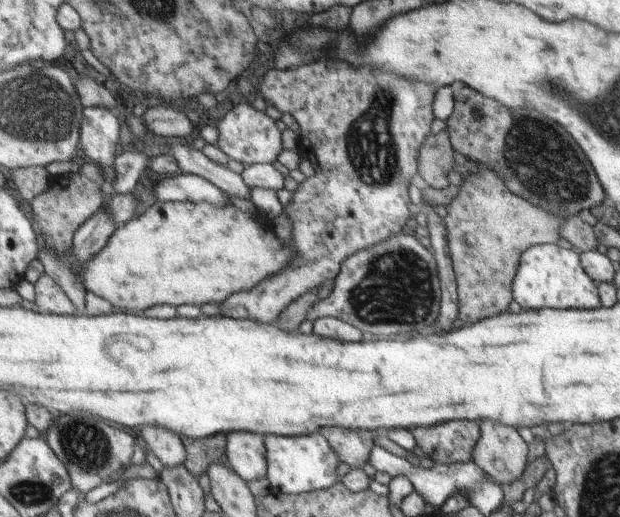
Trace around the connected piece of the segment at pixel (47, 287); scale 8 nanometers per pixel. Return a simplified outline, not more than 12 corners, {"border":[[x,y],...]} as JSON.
{"border":[[44,273],[34,284],[32,306],[49,313],[78,315],[65,289]]}

